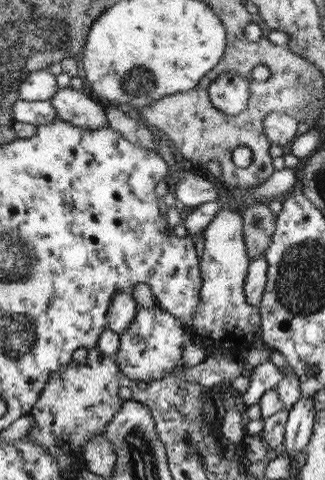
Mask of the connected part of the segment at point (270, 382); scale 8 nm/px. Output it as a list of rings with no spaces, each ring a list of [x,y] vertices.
[[[271,360],[252,367],[249,376],[250,388],[248,392],[249,405],[262,403],[262,399],[267,390],[274,389],[277,383],[285,377],[285,371],[277,367]]]

